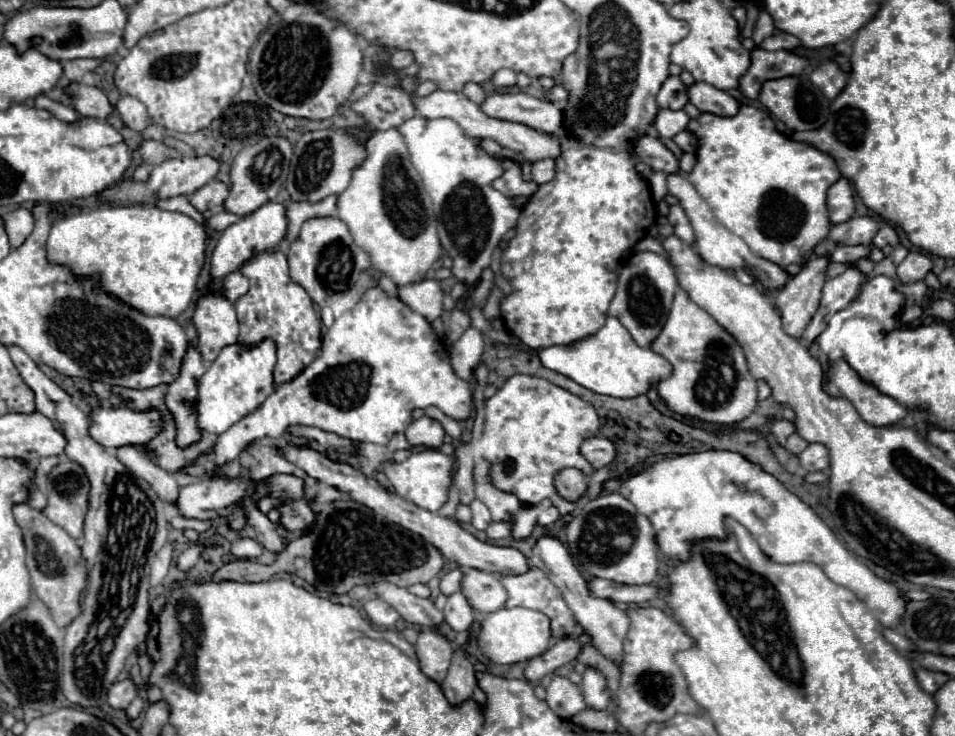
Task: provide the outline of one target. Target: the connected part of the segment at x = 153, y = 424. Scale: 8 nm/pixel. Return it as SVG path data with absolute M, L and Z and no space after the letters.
M97 407L91 411L91 419L93 425L89 427L91 437L101 443L103 447L123 447L123 445L145 445L151 437L155 437L159 433L161 427L161 419L157 411L149 411L149 413L137 413L131 411L127 407Z

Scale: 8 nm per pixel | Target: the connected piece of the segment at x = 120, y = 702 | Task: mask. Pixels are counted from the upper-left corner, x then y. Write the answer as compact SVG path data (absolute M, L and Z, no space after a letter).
M131 677L123 679L123 681L117 681L111 685L109 693L107 693L107 703L113 707L113 709L125 709L133 697L137 695L137 689L135 689L135 683Z

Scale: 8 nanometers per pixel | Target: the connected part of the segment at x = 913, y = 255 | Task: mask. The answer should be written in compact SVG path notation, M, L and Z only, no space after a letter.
M911 251L903 263L897 267L897 275L903 283L915 283L925 279L925 275L933 269L933 261L929 255L921 251Z

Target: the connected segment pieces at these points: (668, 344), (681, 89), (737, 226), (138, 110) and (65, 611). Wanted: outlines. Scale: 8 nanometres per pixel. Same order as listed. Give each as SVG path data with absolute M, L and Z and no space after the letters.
M677 289L667 323L651 343L651 349L673 365L673 375L657 385L657 395L673 413L727 427L747 419L757 407L757 383L747 367L743 349L683 289Z
M669 77L657 93L657 105L663 109L683 109L685 103L687 103L685 85L681 83L679 77Z
M739 105L737 115L733 117L701 113L697 119L689 121L687 131L697 139L697 163L687 179L709 203L717 221L731 233L739 235L749 249L753 249L753 253L773 261L775 265L787 267L791 263L803 263L813 253L813 247L827 237L831 229L825 195L827 189L841 177L833 157L821 153L813 145L785 137L775 129L775 121L769 113L751 105Z
M123 95L115 109L119 111L123 123L135 131L143 131L151 121L149 121L149 115L147 115L147 109L145 105L141 105L141 101L137 101L135 97L129 97L129 95Z
M25 505L13 507L13 515L17 525L23 529L25 549L27 549L27 569L31 573L31 583L35 589L35 595L49 605L49 611L53 613L53 621L57 621L57 627L65 629L73 617L81 615L81 593L85 591L85 559L81 557L81 545L65 533L59 525L51 523L41 511Z

